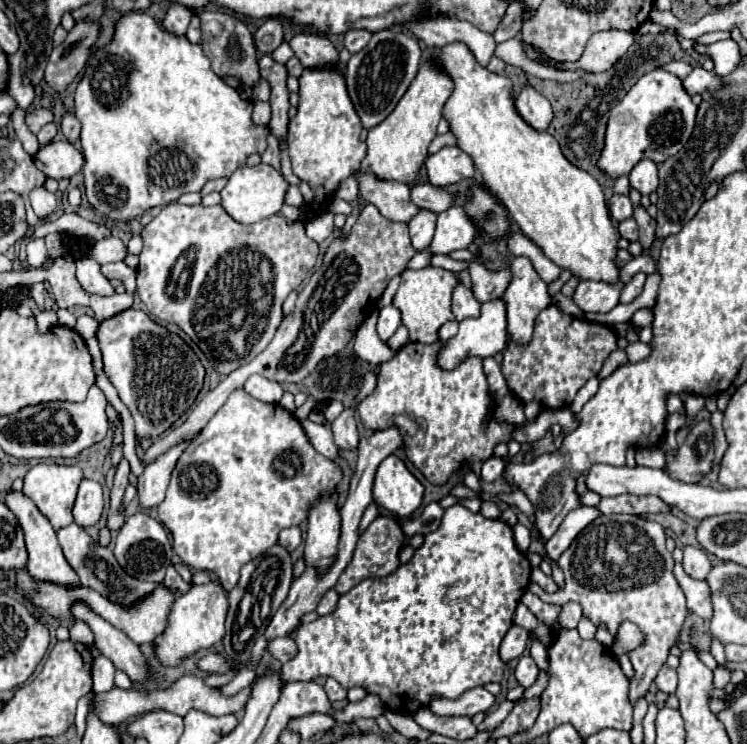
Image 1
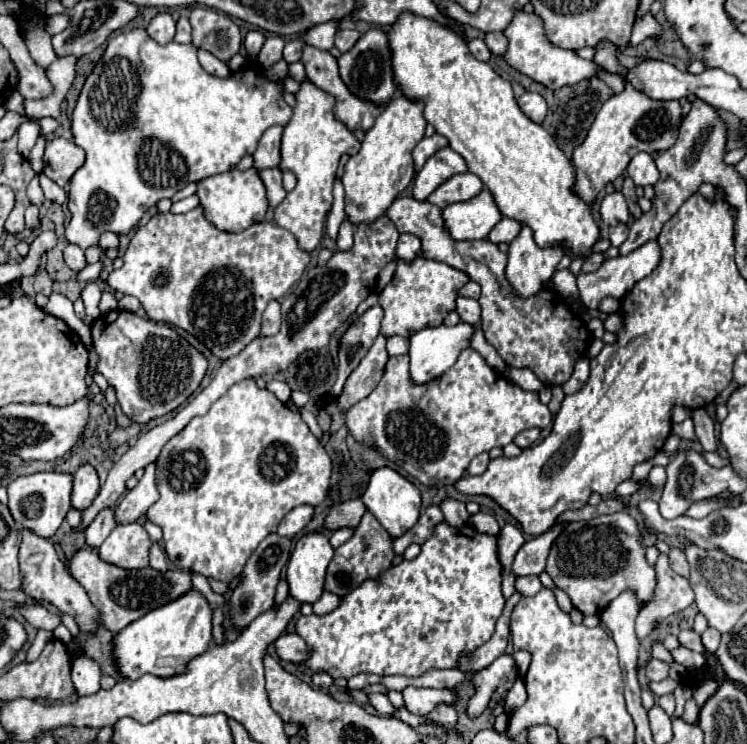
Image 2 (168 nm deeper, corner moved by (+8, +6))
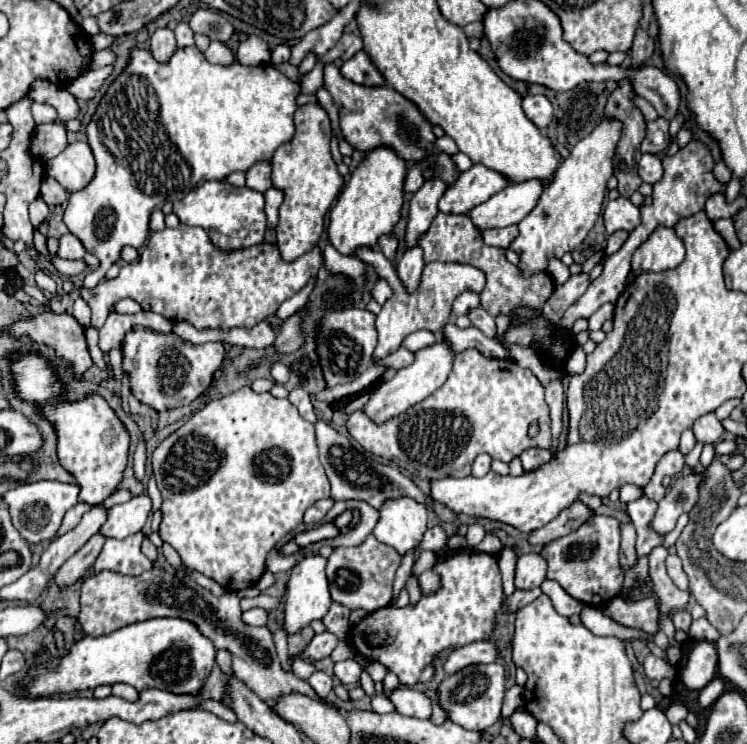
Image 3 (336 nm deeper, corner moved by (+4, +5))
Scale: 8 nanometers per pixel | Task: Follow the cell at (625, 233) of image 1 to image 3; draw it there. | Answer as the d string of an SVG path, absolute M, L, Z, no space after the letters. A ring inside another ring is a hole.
M619 230L619 232L611 234L611 238L609 238L609 242L607 242L607 248L605 248L605 254L607 254L607 256L615 254L615 252L623 246L623 242L627 240L627 236L629 236L629 232L625 232L625 230Z

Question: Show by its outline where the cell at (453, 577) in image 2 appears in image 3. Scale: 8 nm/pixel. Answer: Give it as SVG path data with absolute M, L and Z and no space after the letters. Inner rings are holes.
M471 550L453 552L433 568L441 576L441 588L433 596L421 596L419 604L397 608L393 604L371 612L349 632L355 650L371 662L381 662L399 676L405 686L417 684L423 668L445 648L459 648L475 640L487 640L495 614L503 606L501 572L495 556L475 554Z

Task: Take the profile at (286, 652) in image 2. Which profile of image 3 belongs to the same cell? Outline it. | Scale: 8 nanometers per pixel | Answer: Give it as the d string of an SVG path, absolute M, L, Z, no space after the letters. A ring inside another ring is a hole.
M323 632L323 634L315 634L315 638L311 640L311 644L305 648L305 652L301 654L301 658L311 658L313 662L327 658L335 646L337 646L337 636L331 632Z

